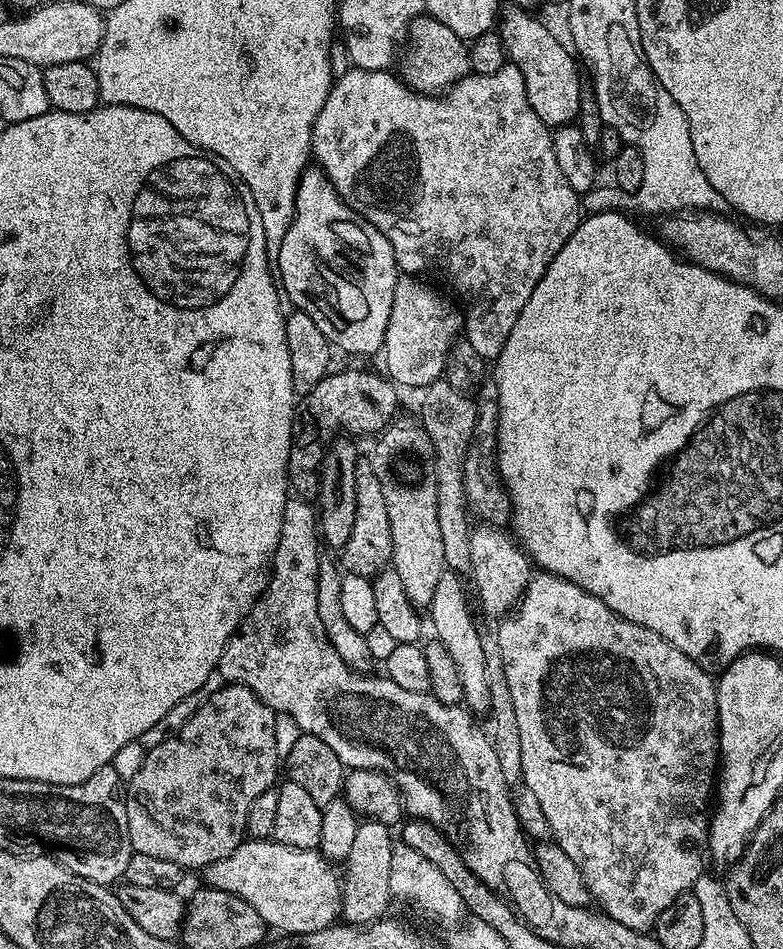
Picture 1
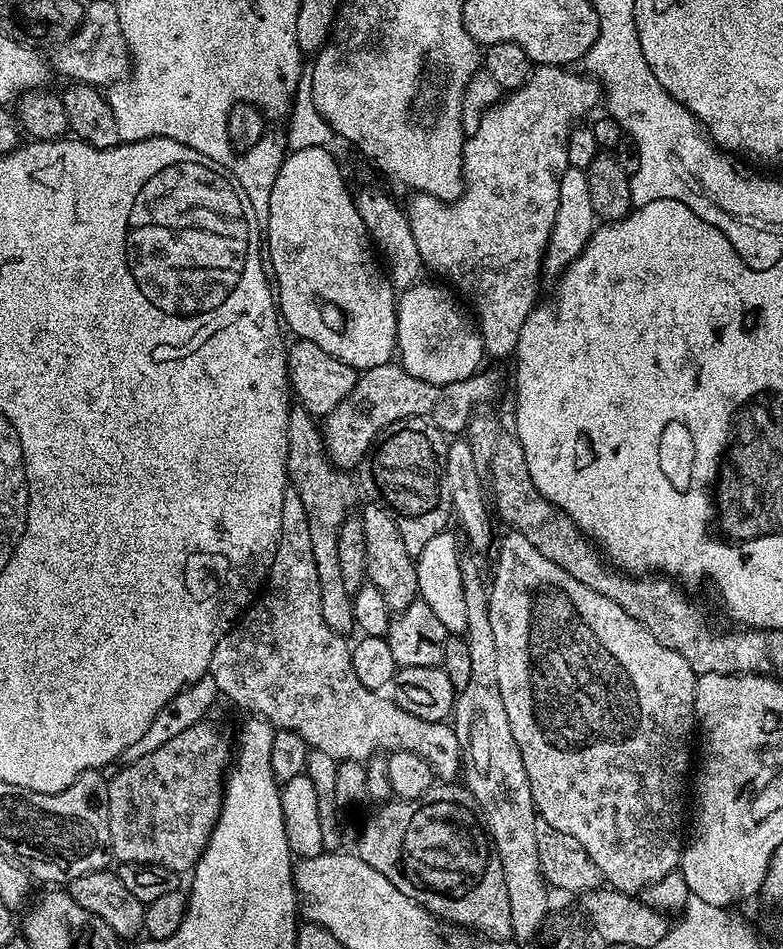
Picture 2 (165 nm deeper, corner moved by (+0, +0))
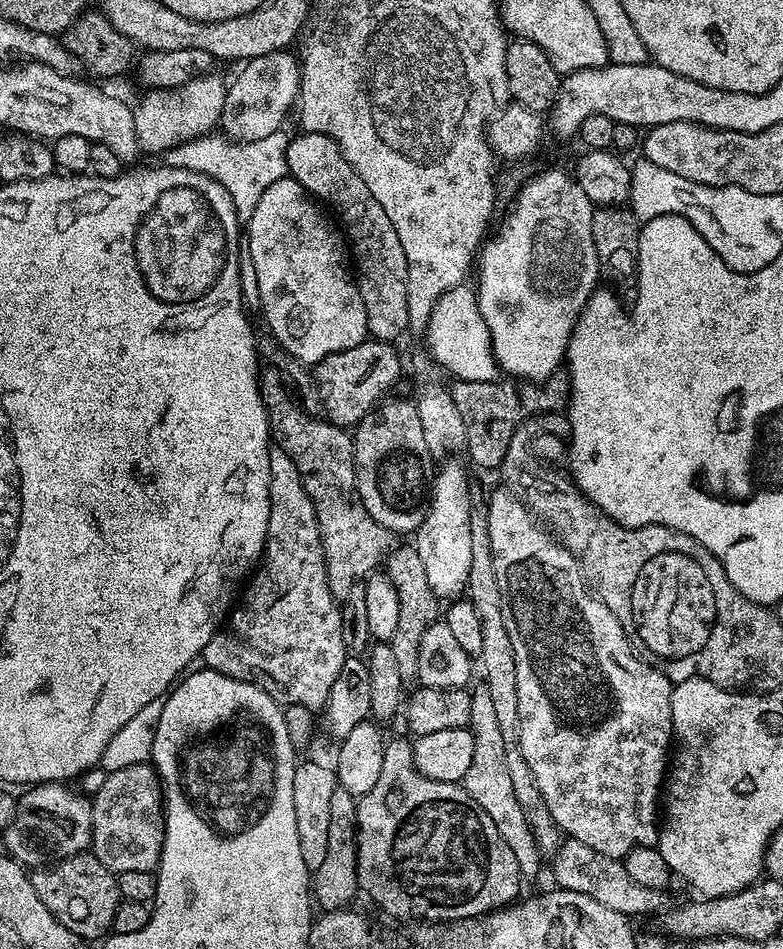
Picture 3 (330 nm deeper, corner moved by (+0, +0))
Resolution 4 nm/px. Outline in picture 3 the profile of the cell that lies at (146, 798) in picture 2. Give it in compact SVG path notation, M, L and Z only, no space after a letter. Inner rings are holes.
M145 762L138 766L125 766L123 770L107 773L95 792L91 793L92 801L92 843L90 851L112 872L117 874L130 870L142 870L155 873L160 866L160 855L164 845L164 801L162 785L156 769Z

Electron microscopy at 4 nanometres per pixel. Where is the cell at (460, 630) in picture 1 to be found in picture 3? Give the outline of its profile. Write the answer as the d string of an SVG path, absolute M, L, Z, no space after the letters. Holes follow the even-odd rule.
M444 462L440 473L435 473L430 484L428 513L414 533L414 546L418 550L418 558L422 558L422 567L426 569L426 579L430 581L430 590L434 590L437 598L451 602L465 595L470 574L470 482L460 464Z

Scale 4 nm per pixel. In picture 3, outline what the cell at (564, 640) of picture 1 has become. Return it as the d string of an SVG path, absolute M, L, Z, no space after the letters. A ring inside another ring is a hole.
M499 490L487 497L488 518L489 518L489 534L490 534L490 550L494 554L494 574L498 574L498 590L502 590L502 615L506 618L506 630L510 634L510 643L514 645L514 667L518 670L518 722L520 723L520 749L522 750L522 758L526 758L526 766L530 766L530 770L534 774L534 782L538 786L538 790L542 792L542 798L546 802L546 810L550 810L550 814L554 818L554 822L559 826L561 833L565 837L582 842L586 846L590 846L590 850L594 850L600 856L615 856L623 858L629 856L636 848L651 848L658 840L658 801L662 796L662 785L666 780L666 769L670 764L670 745L673 743L672 738L672 715L670 714L670 698L672 697L673 683L667 680L655 666L648 663L647 659L638 655L637 649L634 647L628 635L622 630L622 626L618 622L618 618L614 618L614 614L605 606L600 599L594 595L584 578L580 573L578 562L572 557L567 550L561 546L560 541L548 531L547 527L537 517L533 516L525 504L518 497L512 495L507 490Z

